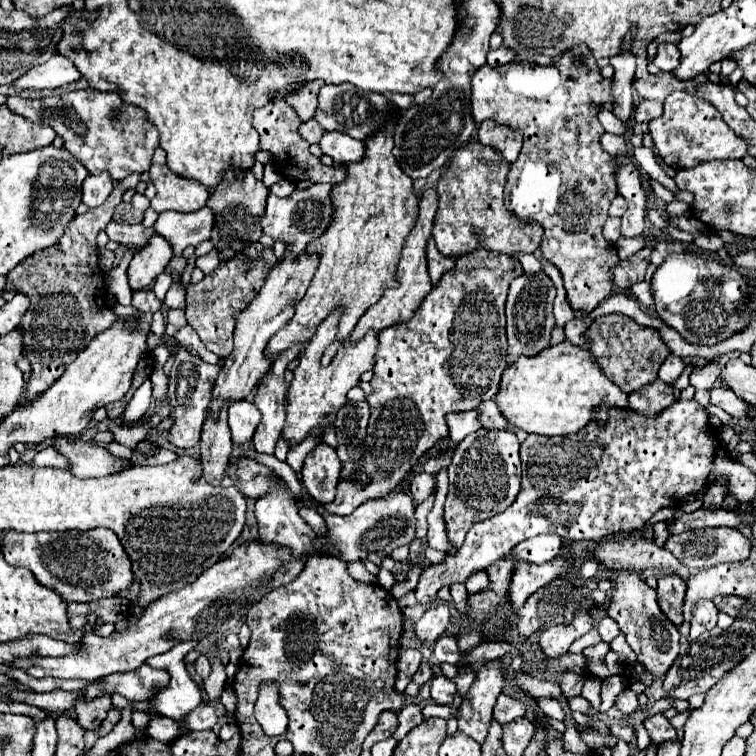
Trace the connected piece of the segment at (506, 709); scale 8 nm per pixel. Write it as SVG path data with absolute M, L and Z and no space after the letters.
M501 694L497 698L497 704L495 704L495 718L505 724L505 722L511 722L519 716L525 716L527 714L527 706L523 704L523 700L515 698L515 696L509 696L509 694Z

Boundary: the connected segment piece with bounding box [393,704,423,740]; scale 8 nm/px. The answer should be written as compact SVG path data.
M407 704L401 712L399 712L399 728L395 730L395 738L397 740L401 740L401 738L405 738L415 726L419 726L423 722L423 718L421 718L421 706L417 706L417 704Z

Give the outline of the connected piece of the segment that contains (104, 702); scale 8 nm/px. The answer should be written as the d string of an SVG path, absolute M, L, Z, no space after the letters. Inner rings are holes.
M101 696L101 698L95 698L91 702L79 702L75 706L77 722L85 730L97 730L101 726L101 722L107 718L109 708L111 708L111 698L109 696Z

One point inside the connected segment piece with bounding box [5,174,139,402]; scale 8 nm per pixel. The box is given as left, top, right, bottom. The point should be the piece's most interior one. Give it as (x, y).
(67, 274)

